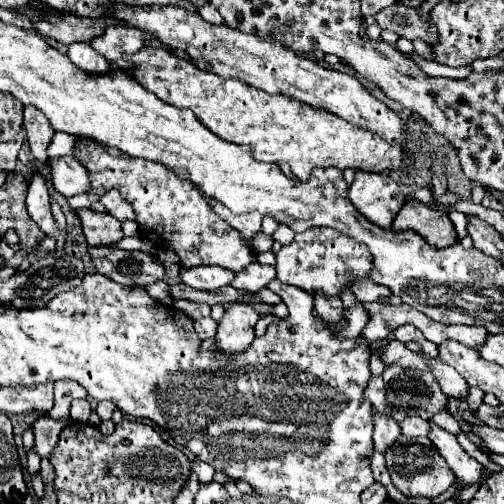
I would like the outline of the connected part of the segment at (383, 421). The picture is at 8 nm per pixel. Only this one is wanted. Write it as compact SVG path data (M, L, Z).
M374 416L374 448L378 452L386 452L396 438L400 436L400 426L396 420L388 420L388 416Z

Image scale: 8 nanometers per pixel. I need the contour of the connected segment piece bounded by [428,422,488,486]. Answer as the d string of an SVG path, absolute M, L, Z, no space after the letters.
M430 422L428 438L438 448L440 456L448 462L450 470L456 474L458 480L462 480L466 486L472 486L472 484L482 486L482 484L486 484L488 476L484 476L484 466L464 452L464 448L458 444L454 434L450 434L450 432L438 428L438 426L434 426Z

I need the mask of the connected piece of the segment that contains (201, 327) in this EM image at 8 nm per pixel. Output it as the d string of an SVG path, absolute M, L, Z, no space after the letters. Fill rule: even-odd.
M208 316L208 318L200 318L200 320L196 320L196 322L194 322L194 328L196 328L200 340L206 340L206 338L214 338L214 336L216 336L216 328L218 328L218 324Z

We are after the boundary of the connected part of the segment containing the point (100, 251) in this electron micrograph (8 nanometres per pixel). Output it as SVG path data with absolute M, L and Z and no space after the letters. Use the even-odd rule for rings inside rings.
M88 248L98 274L112 278L118 284L152 284L164 278L164 266L150 254L140 250L128 252L122 248Z

